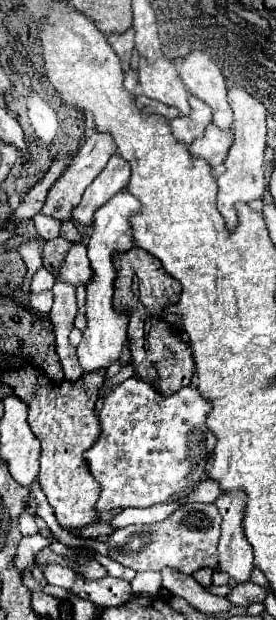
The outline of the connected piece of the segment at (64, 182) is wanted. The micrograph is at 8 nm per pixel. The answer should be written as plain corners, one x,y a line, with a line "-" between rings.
94,131
92,137
84,139
84,145
78,149
72,165
64,171
64,175
54,183
54,187
50,189
48,197
46,197
46,205
42,207
42,213
48,217
54,217
58,221
68,221
72,219
72,209
80,203
82,193
86,191
86,187
96,179
96,175
100,173
100,169
104,169
104,165
108,163
108,159
116,153
116,145
114,141
108,141
108,133
100,133

